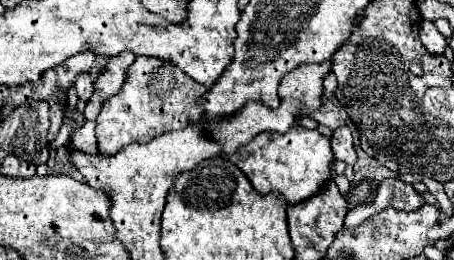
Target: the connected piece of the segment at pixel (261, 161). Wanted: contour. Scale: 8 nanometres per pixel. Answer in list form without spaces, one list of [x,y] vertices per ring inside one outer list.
[[[302,126],[290,128],[290,132],[262,132],[248,144],[238,148],[238,152],[228,156],[252,182],[260,194],[278,190],[288,204],[298,204],[312,194],[316,194],[330,180],[330,162],[334,160],[330,150],[330,138],[322,136],[318,130],[308,130]]]

